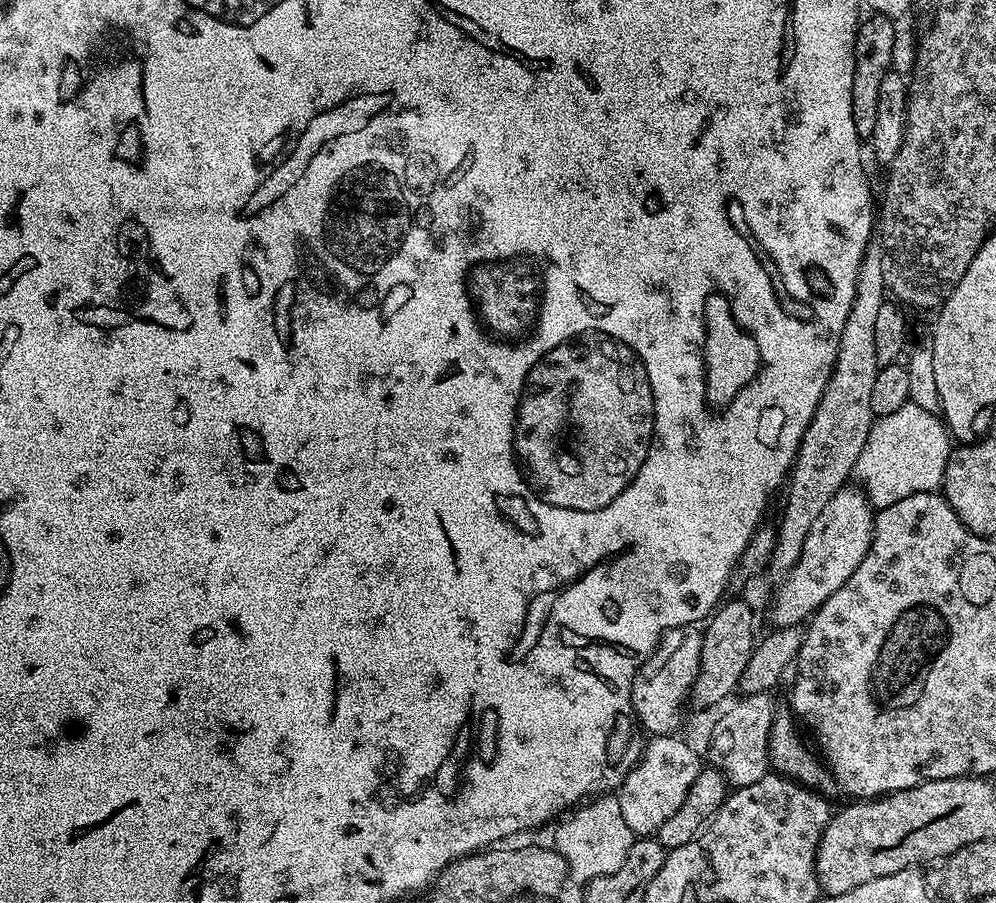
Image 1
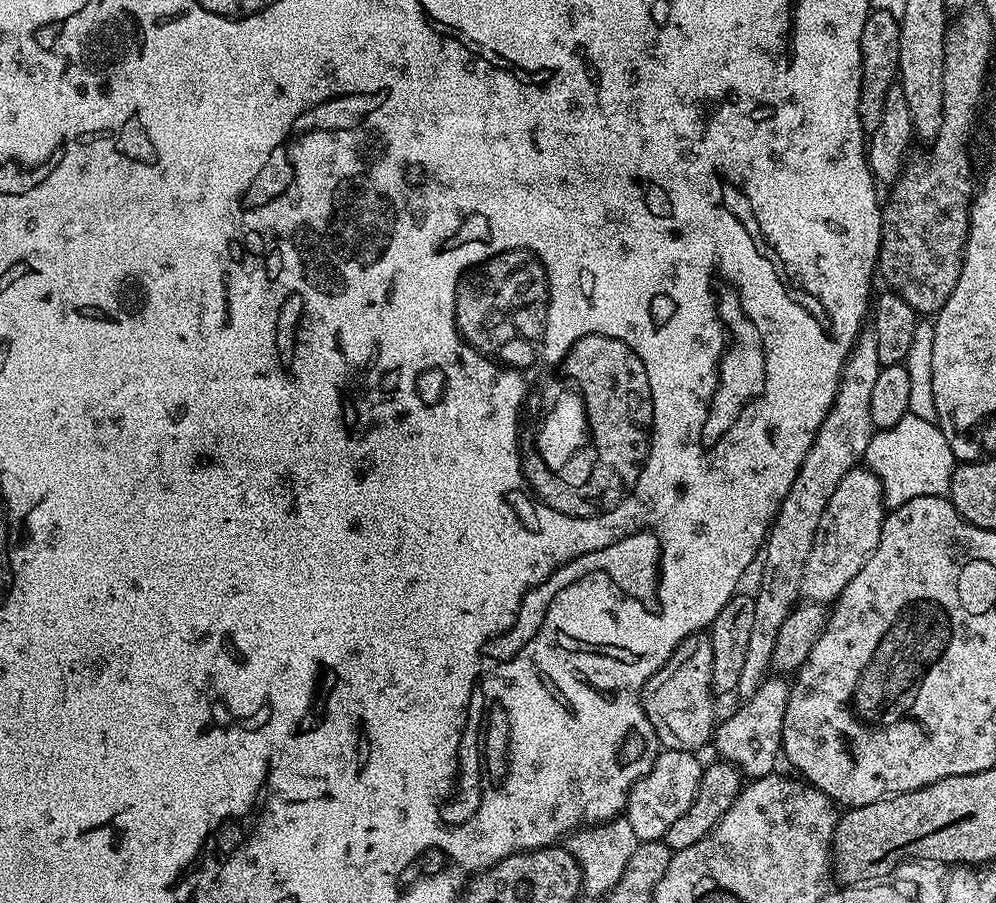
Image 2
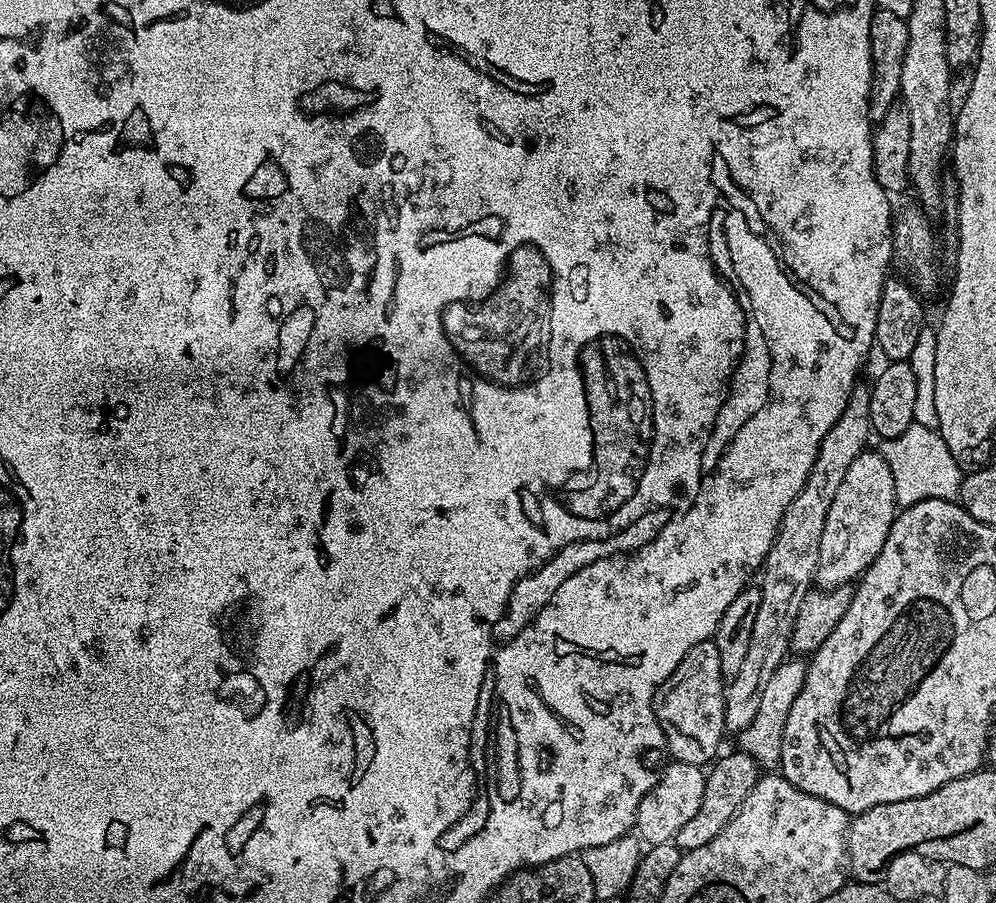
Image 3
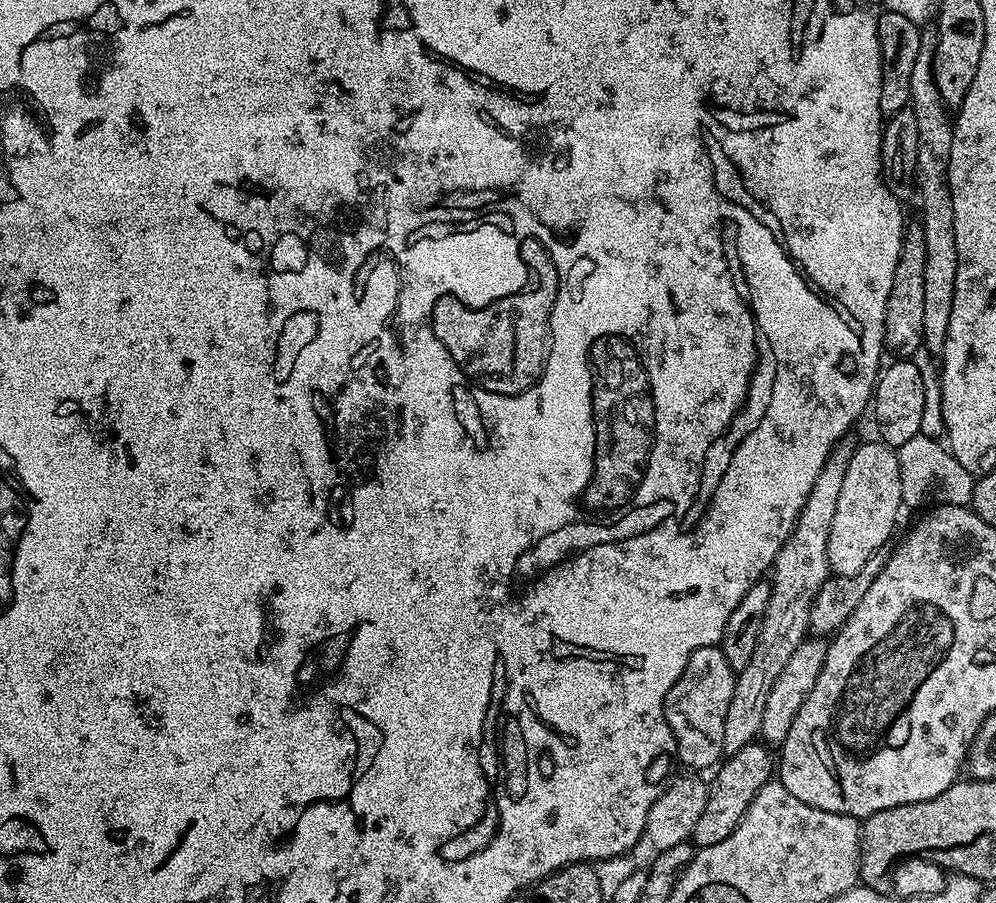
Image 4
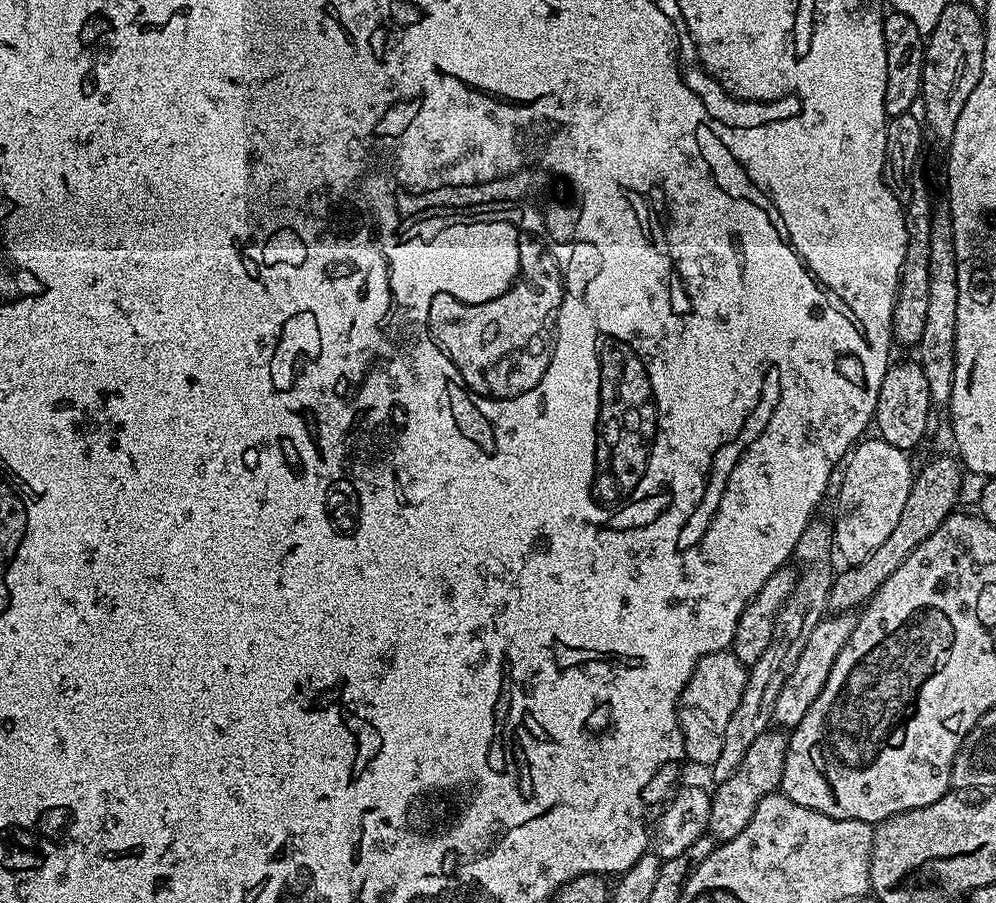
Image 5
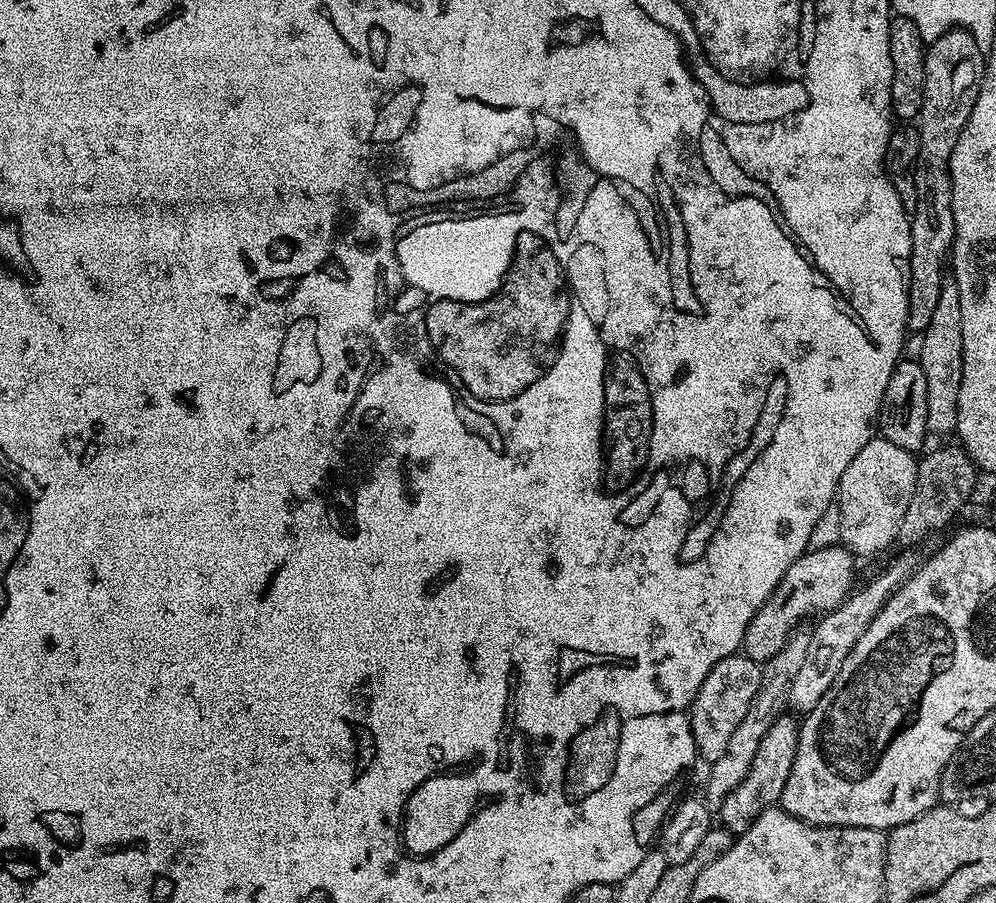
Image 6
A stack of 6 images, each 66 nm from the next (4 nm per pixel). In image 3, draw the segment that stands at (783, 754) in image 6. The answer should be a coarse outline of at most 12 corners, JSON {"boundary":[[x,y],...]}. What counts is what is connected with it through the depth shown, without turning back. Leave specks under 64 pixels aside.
{"boundary":[[733,750],[707,769],[702,802],[678,830],[681,853],[726,830],[762,775]]}

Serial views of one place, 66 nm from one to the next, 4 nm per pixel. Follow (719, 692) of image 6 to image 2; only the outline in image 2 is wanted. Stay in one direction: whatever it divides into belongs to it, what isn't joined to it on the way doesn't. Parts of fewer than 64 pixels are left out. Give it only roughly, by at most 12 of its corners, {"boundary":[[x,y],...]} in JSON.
{"boundary":[[711,635],[687,636],[640,701],[664,748],[699,753],[718,723]]}

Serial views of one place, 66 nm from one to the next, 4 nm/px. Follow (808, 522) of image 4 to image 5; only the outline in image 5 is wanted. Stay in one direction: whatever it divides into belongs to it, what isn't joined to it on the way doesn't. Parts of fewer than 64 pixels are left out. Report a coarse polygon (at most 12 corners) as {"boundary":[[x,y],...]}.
{"boundary":[[814,518],[770,646],[748,668],[713,781],[730,778],[768,731],[778,690],[829,611],[834,532]]}

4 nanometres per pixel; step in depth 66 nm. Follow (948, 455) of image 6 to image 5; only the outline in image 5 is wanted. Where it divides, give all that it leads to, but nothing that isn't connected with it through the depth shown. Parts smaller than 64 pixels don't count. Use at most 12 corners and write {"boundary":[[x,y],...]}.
{"boundary":[[919,465],[898,526],[870,558],[833,575],[833,613],[863,609],[957,511],[965,469]]}

